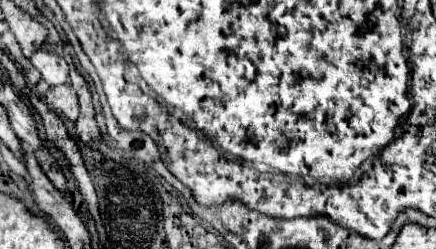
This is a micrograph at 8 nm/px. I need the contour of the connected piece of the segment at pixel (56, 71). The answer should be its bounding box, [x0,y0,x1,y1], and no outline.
[31,50,69,86]

